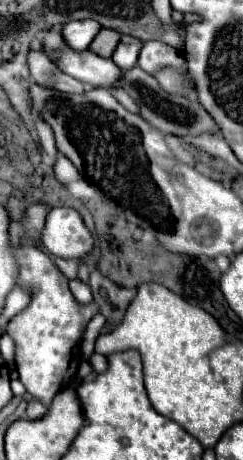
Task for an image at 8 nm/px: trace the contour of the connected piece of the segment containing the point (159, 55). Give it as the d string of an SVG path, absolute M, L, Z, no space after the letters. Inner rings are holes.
M149 40L149 42L143 42L137 66L149 74L161 66L185 68L185 56L183 56L183 52L175 52L175 48L171 48L169 44Z

